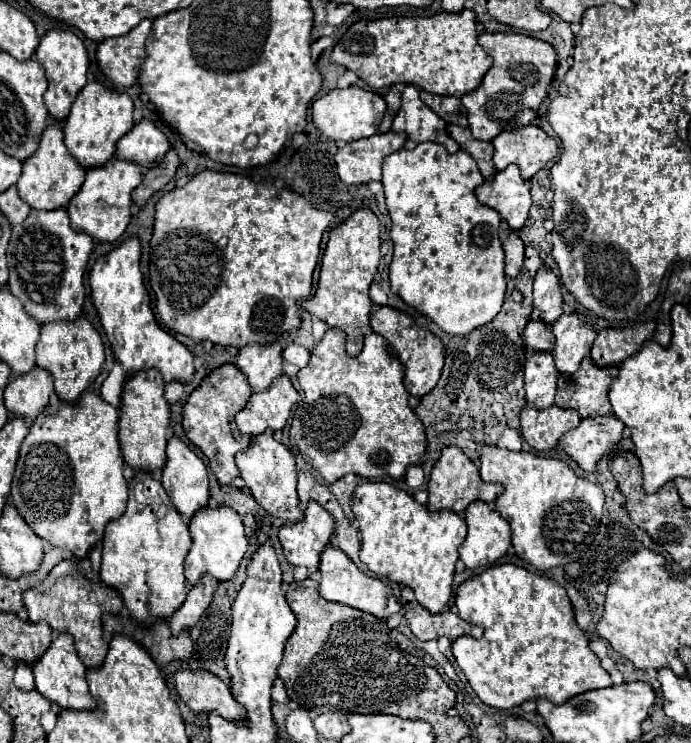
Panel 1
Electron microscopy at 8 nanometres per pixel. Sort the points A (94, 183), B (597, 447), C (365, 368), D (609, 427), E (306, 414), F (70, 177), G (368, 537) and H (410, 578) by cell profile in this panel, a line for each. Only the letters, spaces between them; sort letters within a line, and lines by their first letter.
A
B D
C E
F
G H

